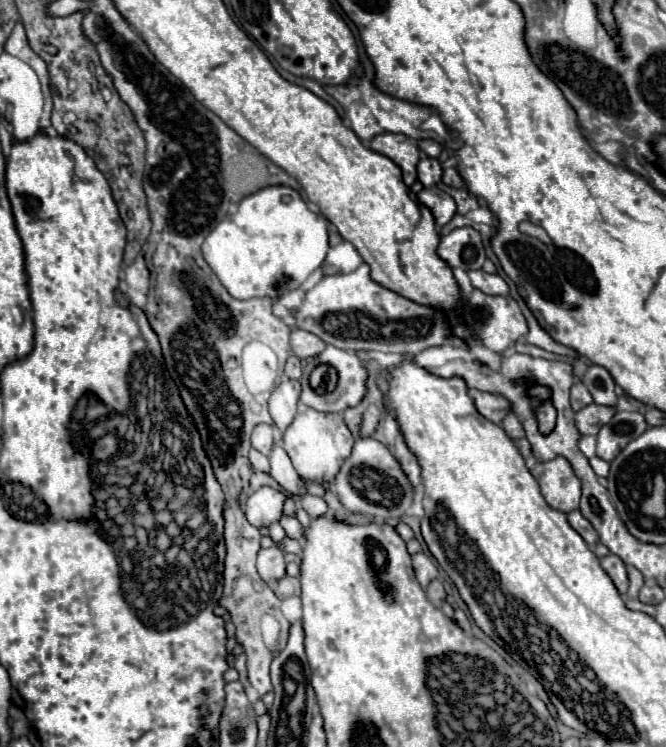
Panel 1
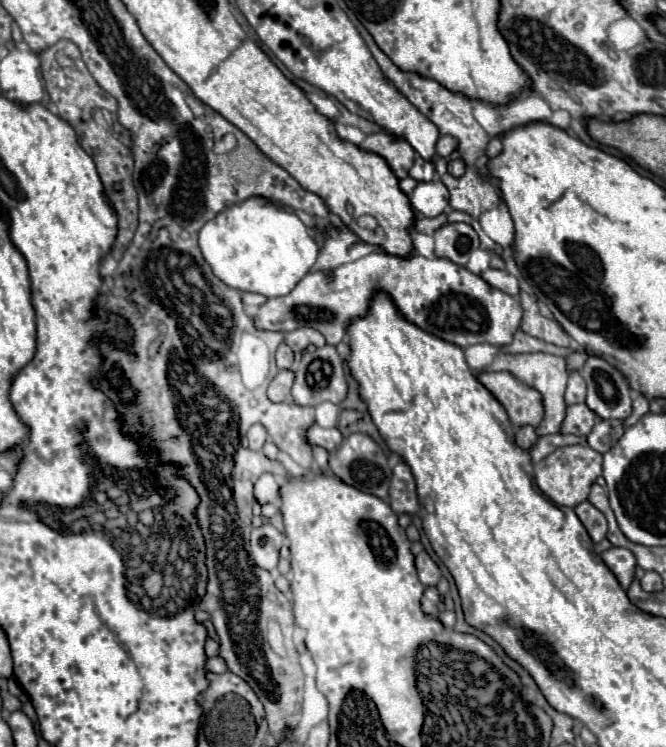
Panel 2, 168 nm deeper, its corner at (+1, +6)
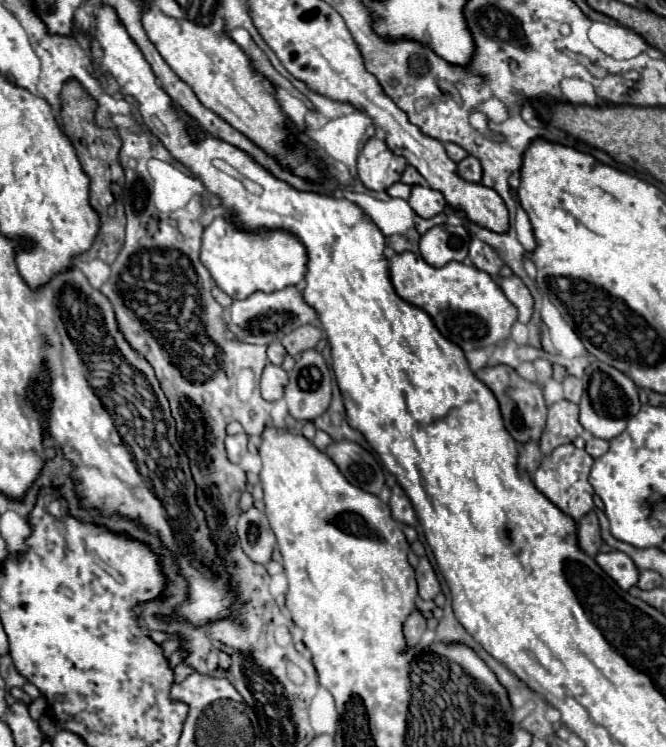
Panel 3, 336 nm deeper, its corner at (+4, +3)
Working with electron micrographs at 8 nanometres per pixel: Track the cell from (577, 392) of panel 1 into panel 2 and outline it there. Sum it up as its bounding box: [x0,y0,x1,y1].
[566,372,586,406]

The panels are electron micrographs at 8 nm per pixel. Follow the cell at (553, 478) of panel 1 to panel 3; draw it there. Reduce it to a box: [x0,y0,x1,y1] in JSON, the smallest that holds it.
[531,445,593,521]

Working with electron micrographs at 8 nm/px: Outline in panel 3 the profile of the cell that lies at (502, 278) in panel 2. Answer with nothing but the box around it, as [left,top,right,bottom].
[501,275,533,323]

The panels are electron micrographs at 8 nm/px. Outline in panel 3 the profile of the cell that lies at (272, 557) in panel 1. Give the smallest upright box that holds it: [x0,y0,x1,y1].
[237,507,275,565]

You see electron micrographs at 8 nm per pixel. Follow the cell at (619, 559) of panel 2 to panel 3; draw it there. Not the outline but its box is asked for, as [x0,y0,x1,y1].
[595,551,639,591]

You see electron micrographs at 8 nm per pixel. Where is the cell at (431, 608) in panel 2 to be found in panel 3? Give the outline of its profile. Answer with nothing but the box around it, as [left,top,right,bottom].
[403,609,427,651]

